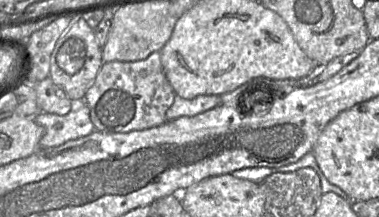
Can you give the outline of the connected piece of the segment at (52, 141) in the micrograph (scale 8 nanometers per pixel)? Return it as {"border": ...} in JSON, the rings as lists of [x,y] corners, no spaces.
{"border":[[[87,105],[66,115],[39,112],[34,120],[44,128],[40,148],[58,147],[70,140],[88,136],[96,130]]]}

